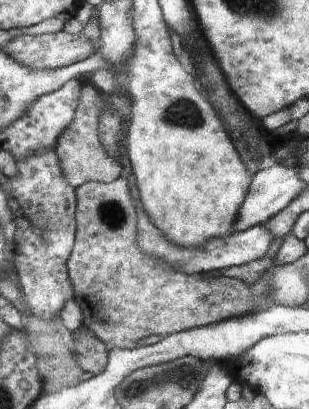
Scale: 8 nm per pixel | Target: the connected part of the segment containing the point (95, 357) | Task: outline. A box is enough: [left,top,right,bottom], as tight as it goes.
[72,324,108,375]

